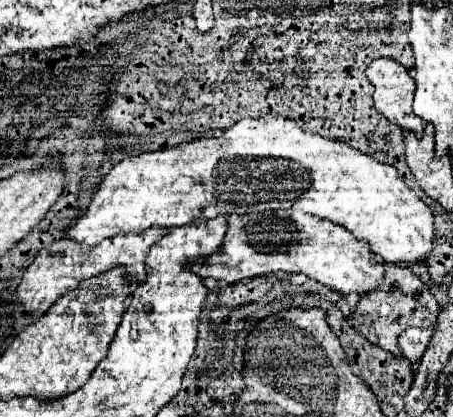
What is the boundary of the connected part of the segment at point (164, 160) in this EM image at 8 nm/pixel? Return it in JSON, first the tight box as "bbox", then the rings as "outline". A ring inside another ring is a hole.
{"bbox":[67,113,435,263],"outline":[[[267,113],[265,117],[259,117],[259,119],[241,119],[231,129],[225,129],[225,133],[221,137],[209,137],[209,139],[201,137],[201,139],[171,147],[171,149],[161,149],[161,151],[155,151],[155,153],[141,153],[141,155],[133,155],[133,157],[123,159],[101,181],[99,189],[93,195],[93,201],[91,201],[87,213],[81,219],[77,219],[71,229],[67,229],[67,239],[77,241],[77,243],[87,243],[87,245],[99,245],[103,239],[109,239],[109,237],[115,237],[115,235],[121,235],[121,233],[143,233],[149,227],[183,227],[183,225],[193,223],[195,219],[215,219],[217,215],[231,215],[231,213],[245,215],[245,213],[263,213],[263,211],[277,211],[277,209],[299,209],[303,213],[311,213],[311,215],[317,215],[321,219],[333,221],[333,223],[345,227],[347,231],[351,231],[355,235],[355,239],[361,239],[361,241],[365,239],[369,243],[369,249],[373,253],[381,255],[387,263],[401,263],[401,261],[405,261],[405,263],[421,263],[425,259],[425,255],[431,251],[431,243],[433,243],[433,231],[435,231],[433,213],[405,185],[405,181],[401,179],[401,175],[397,173],[395,167],[383,165],[375,157],[359,153],[359,151],[355,151],[353,147],[349,147],[349,145],[345,145],[341,141],[331,141],[331,139],[325,139],[321,135],[307,133],[299,125],[295,125],[295,121],[285,119],[285,117],[277,115],[277,113]]]}

